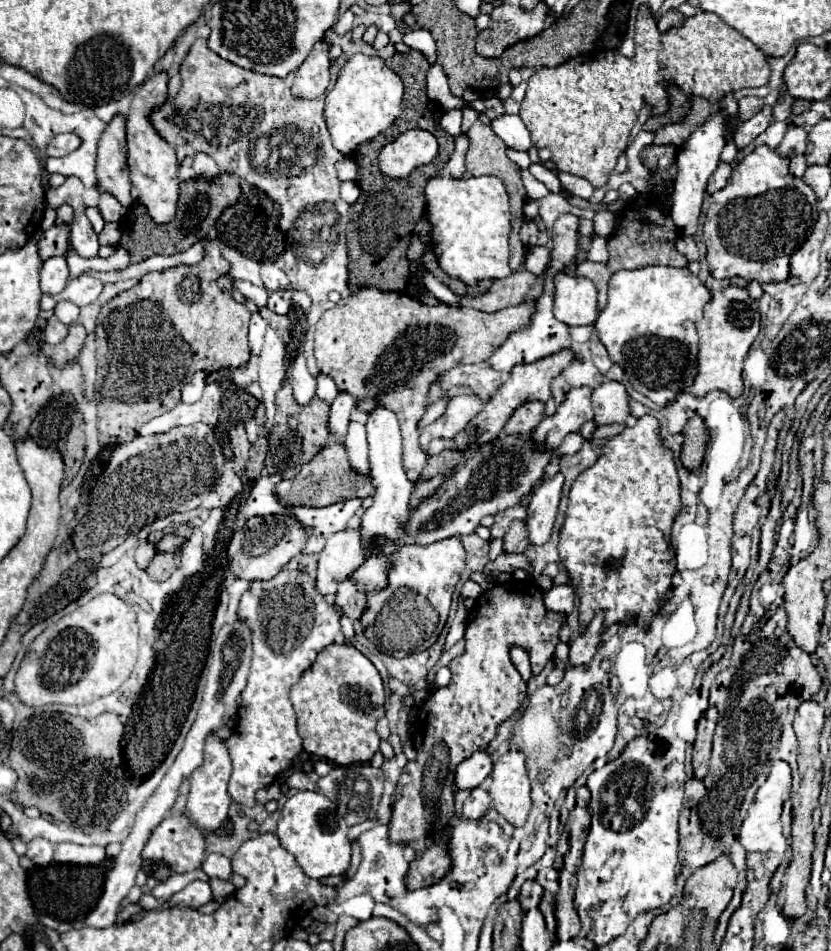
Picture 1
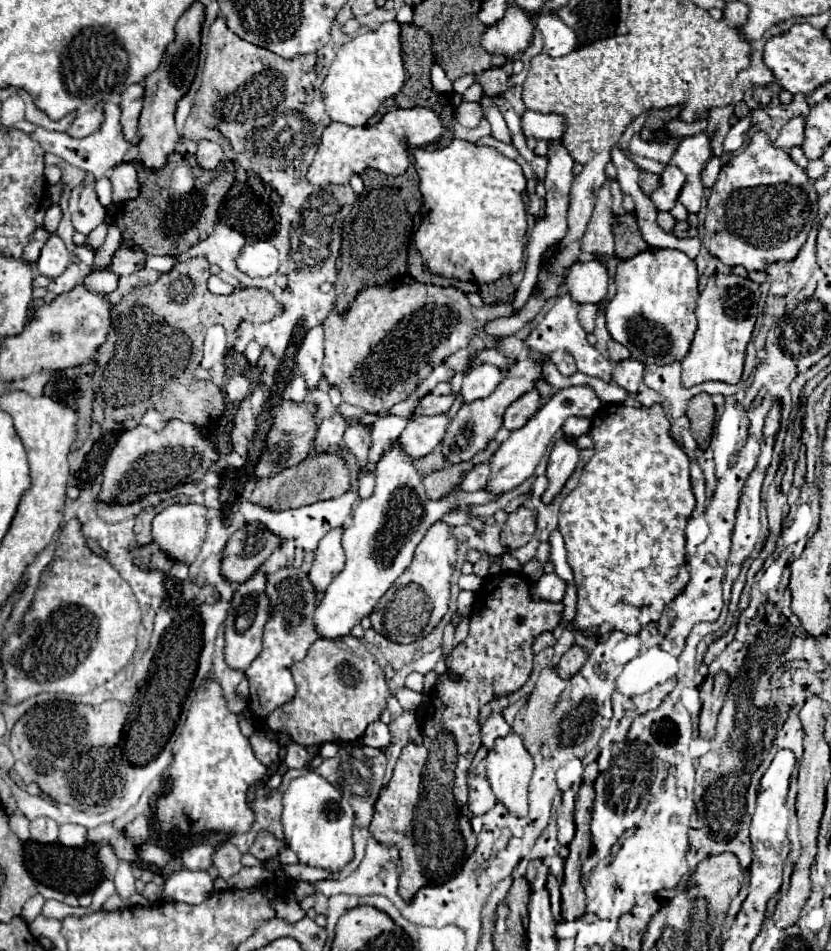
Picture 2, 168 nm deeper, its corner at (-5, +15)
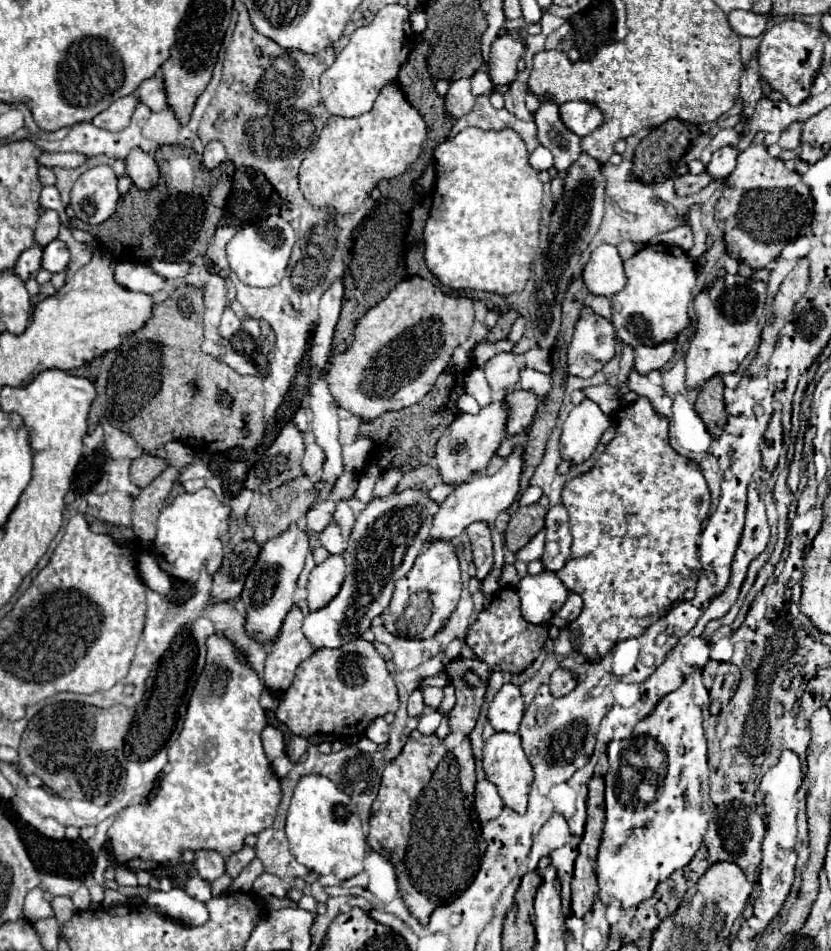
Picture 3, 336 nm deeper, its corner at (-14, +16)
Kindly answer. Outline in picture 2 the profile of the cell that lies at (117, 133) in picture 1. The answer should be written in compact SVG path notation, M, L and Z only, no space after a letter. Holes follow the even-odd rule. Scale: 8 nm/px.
M130 85L124 93L122 93L122 101L120 101L120 121L122 121L122 135L126 137L126 141L132 141L136 137L136 125L138 125L138 115L142 109L142 95L144 95L144 87L142 85Z

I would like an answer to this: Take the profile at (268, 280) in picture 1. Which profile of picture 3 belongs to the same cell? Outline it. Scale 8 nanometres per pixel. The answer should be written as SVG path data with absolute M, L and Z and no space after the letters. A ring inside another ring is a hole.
M267 216L259 224L251 224L241 228L229 242L227 242L227 260L231 270L239 276L239 280L247 286L259 286L269 288L281 282L285 276L285 268L291 256L291 248L295 242L295 232L289 222L285 222L281 216Z

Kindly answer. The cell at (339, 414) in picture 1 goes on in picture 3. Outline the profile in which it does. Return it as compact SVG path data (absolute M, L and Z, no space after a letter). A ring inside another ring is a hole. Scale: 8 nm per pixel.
M307 436L307 440L305 440L305 458L303 458L303 464L301 464L303 474L309 476L309 478L315 478L317 472L321 472L323 462L325 462L325 456L323 456L321 448L313 440L309 440L309 436Z

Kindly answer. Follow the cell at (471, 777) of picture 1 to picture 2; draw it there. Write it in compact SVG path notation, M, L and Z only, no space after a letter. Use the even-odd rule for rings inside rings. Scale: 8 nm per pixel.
M492 715L484 725L482 725L482 745L490 751L494 747L494 741L508 735L510 725L504 721L502 715Z

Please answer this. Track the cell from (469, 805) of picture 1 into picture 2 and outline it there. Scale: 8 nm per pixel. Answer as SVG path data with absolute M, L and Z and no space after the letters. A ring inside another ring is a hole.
M470 775L470 777L468 777L468 791L470 791L468 809L470 809L474 815L482 815L482 813L490 811L490 809L498 803L486 777Z

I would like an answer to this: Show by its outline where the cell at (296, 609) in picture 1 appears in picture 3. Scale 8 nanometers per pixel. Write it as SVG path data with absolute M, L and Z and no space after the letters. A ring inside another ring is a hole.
M291 608L267 656L265 684L277 696L285 694L285 690L291 686L295 678L297 666L313 654L313 646L303 636L301 624L303 624L303 612L299 608Z

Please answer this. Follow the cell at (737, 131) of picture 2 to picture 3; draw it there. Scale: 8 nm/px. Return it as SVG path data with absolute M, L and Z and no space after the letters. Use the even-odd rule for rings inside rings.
M721 148L713 154L711 162L707 164L707 174L711 176L711 180L723 180L727 178L733 168L735 168L735 160L737 160L737 148Z

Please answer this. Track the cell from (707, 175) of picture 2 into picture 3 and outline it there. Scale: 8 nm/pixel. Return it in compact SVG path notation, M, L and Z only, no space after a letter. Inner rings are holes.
M703 172L699 176L693 176L693 174L683 174L683 176L677 176L675 178L675 194L677 196L691 196L695 192L699 192L701 188L705 188L709 184L709 174Z

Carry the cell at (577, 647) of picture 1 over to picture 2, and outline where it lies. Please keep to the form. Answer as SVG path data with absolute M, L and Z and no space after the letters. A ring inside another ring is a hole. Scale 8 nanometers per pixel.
M572 645L572 647L562 655L562 659L560 659L558 667L556 667L558 675L564 677L564 679L566 679L566 677L572 677L572 675L578 673L580 667L586 663L586 657L588 657L588 651L586 651L584 647Z

